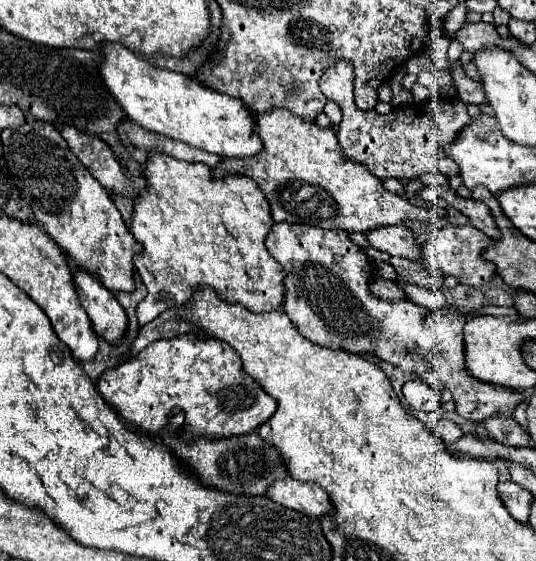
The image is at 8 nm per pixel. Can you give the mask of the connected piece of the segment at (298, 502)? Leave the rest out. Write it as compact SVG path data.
M287 477L283 481L275 481L269 487L267 495L275 503L295 509L307 517L323 519L333 513L329 495L317 483L301 483L301 481Z

